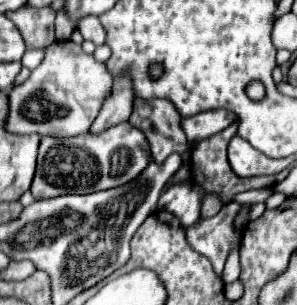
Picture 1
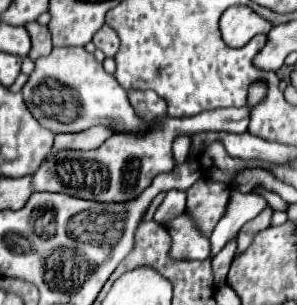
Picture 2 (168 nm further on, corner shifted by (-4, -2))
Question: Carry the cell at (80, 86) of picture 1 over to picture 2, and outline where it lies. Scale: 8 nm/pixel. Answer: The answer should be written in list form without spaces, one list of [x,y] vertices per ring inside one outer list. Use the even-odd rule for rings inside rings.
[[[54,48],[48,56],[36,60],[36,68],[22,88],[24,102],[40,126],[60,132],[82,132],[96,124],[110,126],[114,132],[136,132],[148,126],[128,106],[126,92],[120,88],[116,78],[108,74],[94,54],[84,48]]]

